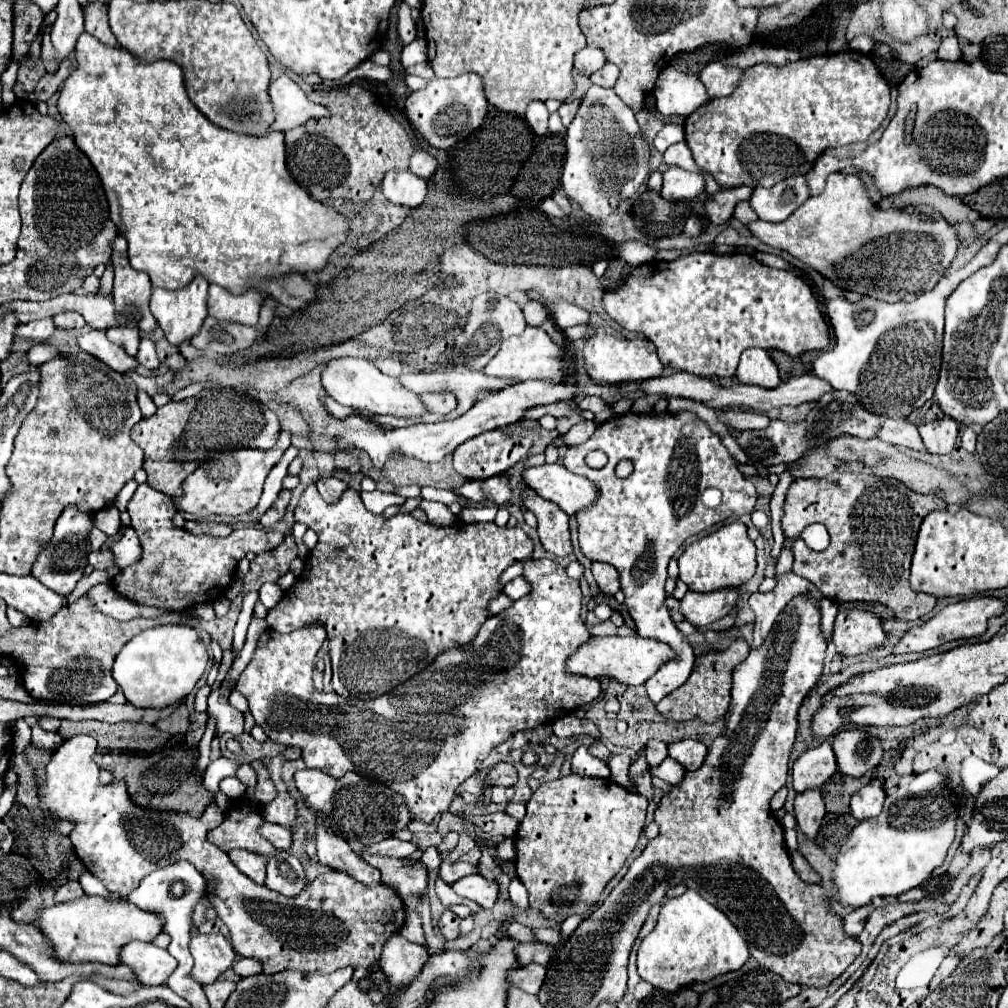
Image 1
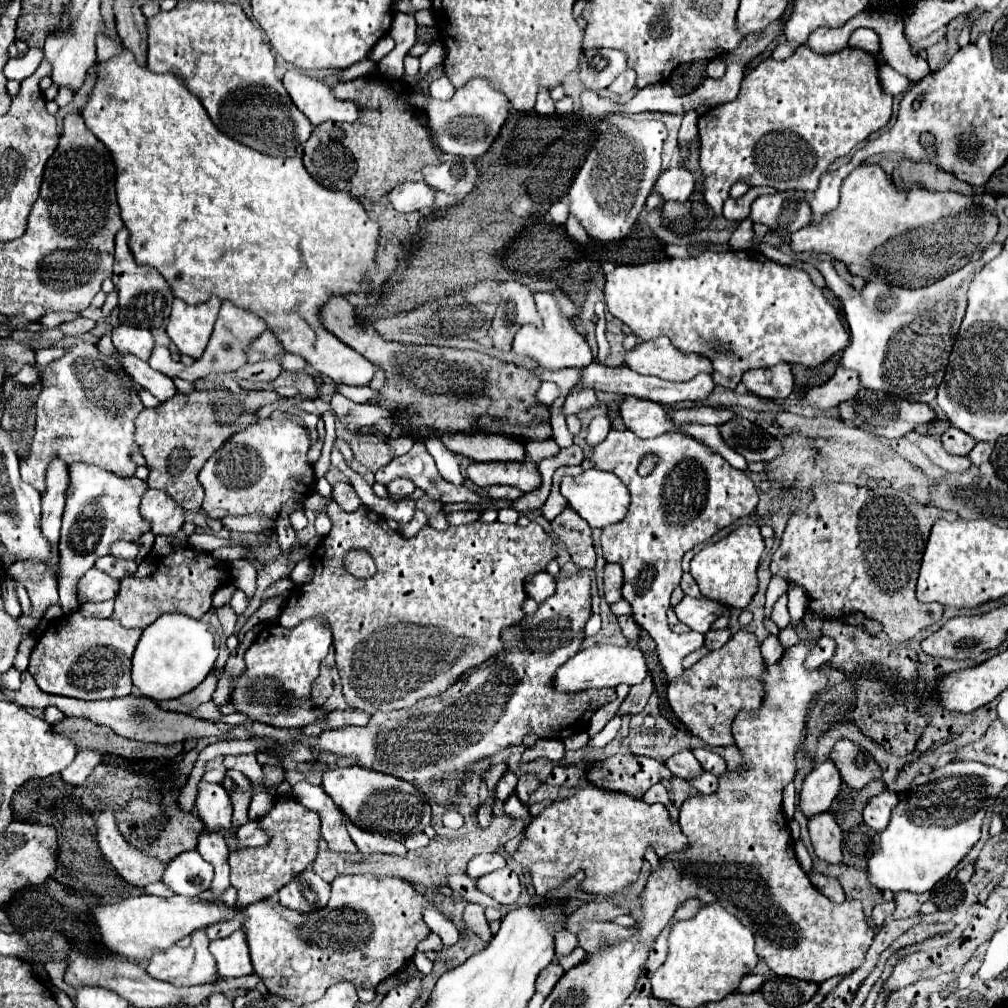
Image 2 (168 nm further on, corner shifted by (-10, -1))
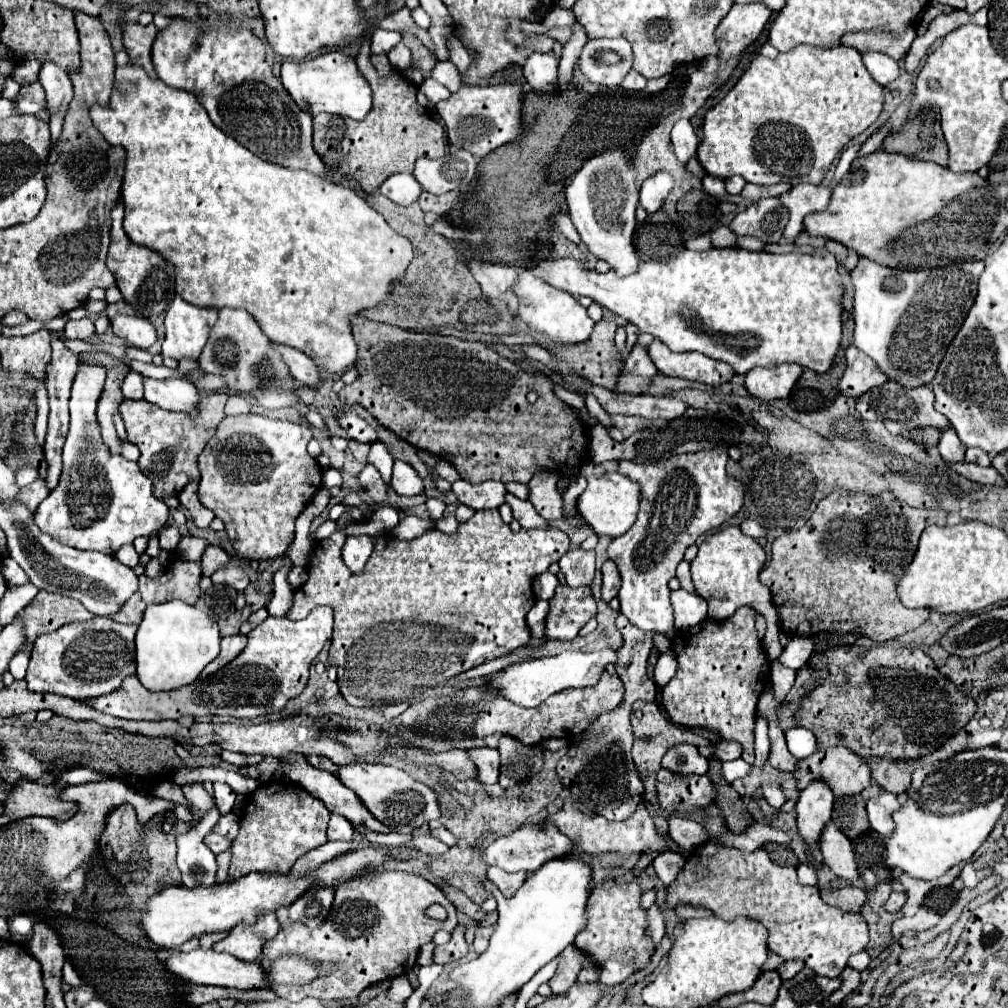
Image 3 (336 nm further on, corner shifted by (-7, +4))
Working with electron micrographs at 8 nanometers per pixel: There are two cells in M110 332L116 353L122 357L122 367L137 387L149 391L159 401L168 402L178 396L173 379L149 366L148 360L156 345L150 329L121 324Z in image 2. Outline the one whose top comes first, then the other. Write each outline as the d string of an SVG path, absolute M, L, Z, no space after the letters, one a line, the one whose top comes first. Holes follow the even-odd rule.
M121 324L110 332L116 353L129 353L148 361L156 345L150 329Z
M120 353L119 355L122 357L122 367L137 387L149 391L161 403L178 396L176 384L170 376L151 368L148 361L137 359L136 356L129 353Z

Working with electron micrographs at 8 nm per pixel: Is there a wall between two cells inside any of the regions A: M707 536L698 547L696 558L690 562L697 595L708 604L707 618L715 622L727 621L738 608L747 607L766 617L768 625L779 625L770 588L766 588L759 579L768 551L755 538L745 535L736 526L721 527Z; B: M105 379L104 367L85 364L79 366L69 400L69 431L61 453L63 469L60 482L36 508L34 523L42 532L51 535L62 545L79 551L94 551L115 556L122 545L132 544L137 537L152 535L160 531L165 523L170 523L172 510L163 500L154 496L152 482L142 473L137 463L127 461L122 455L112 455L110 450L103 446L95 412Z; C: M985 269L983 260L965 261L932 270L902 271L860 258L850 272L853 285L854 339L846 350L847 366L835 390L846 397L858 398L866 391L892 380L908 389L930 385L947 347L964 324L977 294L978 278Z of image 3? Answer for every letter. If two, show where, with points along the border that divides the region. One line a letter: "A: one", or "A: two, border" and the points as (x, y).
A: one
B: one
C: two, border (851, 345), (864, 353), (888, 380)

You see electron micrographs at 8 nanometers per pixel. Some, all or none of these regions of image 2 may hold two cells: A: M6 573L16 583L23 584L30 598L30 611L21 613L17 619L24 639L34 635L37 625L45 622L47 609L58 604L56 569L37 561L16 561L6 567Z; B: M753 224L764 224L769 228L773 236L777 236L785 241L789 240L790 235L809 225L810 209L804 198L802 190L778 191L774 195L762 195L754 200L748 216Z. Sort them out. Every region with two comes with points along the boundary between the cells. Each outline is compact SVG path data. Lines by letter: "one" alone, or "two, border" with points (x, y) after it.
A: one
B: one

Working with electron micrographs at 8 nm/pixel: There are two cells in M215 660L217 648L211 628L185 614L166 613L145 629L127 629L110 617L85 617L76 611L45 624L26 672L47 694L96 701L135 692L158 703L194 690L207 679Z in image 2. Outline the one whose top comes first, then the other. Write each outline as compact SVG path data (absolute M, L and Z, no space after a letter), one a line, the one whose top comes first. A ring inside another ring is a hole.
M71 612L60 620L45 624L44 633L31 653L27 671L39 689L47 694L68 696L87 701L110 700L134 694L131 678L132 658L143 629L127 629L110 617L107 619L85 617L81 612Z
M166 613L143 629L132 658L131 678L139 696L158 703L194 690L215 666L217 648L211 628L182 613Z

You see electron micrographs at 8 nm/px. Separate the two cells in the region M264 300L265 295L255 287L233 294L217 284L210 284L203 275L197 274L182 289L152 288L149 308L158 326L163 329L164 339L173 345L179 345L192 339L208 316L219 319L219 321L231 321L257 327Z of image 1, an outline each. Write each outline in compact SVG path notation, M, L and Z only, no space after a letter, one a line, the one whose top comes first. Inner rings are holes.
M195 275L192 281L182 289L162 289L154 287L150 296L149 308L158 326L163 329L164 339L173 345L182 344L192 339L204 319L208 317L208 288L210 283L203 275Z
M217 284L208 288L208 316L257 327L265 295L255 287L233 294Z

